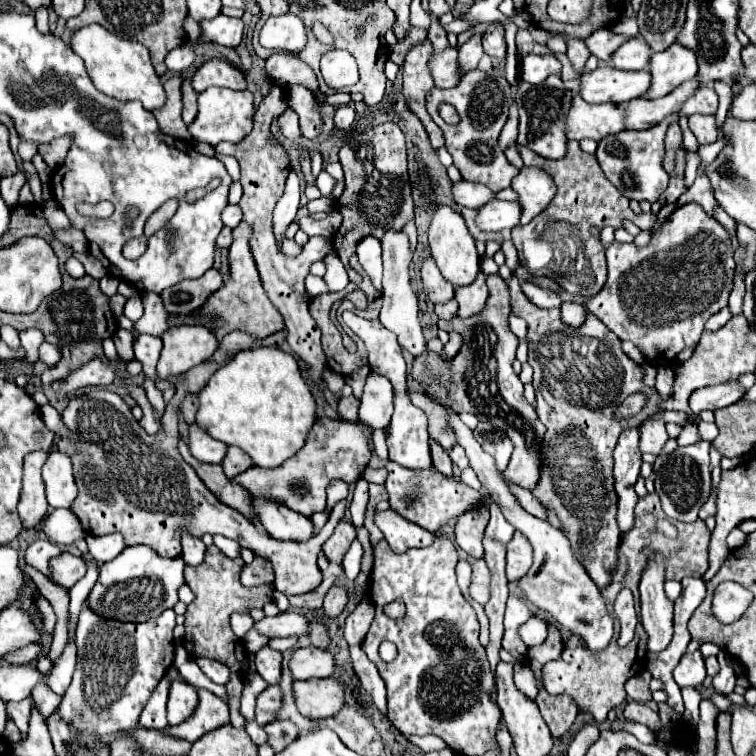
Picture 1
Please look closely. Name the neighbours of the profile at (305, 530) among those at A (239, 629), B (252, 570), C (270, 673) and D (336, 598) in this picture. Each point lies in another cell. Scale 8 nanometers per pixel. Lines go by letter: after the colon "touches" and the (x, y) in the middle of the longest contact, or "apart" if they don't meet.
A: apart
B: apart
C: apart
D: apart

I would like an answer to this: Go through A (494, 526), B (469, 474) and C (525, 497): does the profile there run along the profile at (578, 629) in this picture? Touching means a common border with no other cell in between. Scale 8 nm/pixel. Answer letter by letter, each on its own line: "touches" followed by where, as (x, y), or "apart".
A: touches (502, 514)
B: touches (477, 476)
C: touches (521, 505)

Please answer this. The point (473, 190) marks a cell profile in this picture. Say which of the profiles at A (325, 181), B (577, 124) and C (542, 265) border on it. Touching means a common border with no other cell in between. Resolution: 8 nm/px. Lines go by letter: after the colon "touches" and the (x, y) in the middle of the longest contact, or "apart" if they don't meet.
A: apart
B: apart
C: apart

